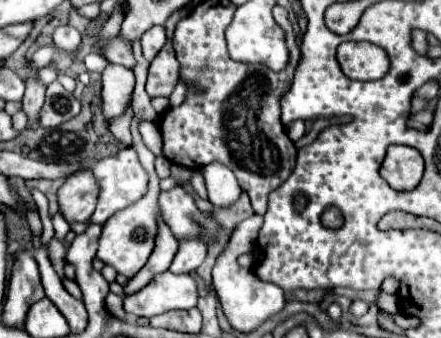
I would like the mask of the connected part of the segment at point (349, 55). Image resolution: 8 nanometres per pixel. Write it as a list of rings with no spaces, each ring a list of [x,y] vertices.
[[[342,43],[338,47],[338,63],[346,77],[358,81],[382,79],[390,67],[386,51],[372,43]]]

